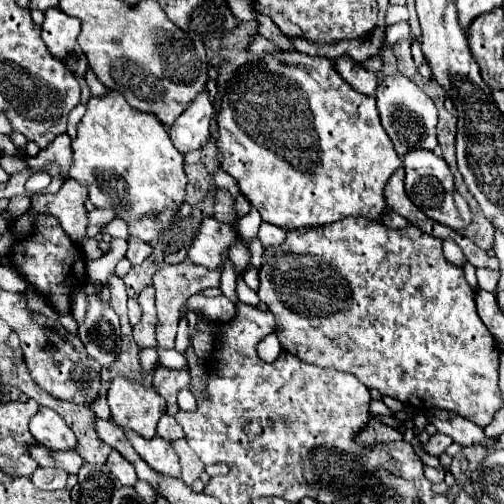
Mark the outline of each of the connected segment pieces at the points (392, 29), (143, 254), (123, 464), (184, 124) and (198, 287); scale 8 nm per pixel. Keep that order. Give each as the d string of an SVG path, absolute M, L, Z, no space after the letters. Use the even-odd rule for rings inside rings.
M404 21L394 23L394 25L388 25L388 27L386 27L386 41L388 41L390 45L396 45L396 43L398 43L400 39L404 39L404 37L408 37L408 39L412 39L412 41L414 41L412 31L410 31L410 27L408 27Z
M136 237L128 239L128 253L126 253L126 257L128 257L128 261L132 265L140 265L150 253L152 253L152 247L148 243L144 243L144 241L136 239Z
M110 451L108 459L106 459L106 467L110 469L110 473L122 483L122 485L134 485L138 481L134 467L118 453L118 451Z
M208 89L186 107L186 111L170 125L168 135L174 143L174 147L180 153L188 153L194 149L200 149L202 143L210 137L210 119L214 115L214 103L210 101Z
M178 263L178 265L166 265L154 273L152 281L156 289L156 311L158 311L158 327L156 327L156 339L158 339L158 349L174 349L174 339L176 339L176 329L180 323L180 309L186 305L186 301L194 295L200 293L208 287L218 287L220 285L220 271L210 271L202 265L194 263Z

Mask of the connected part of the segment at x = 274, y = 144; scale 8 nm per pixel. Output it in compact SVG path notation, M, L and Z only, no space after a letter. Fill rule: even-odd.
M296 49L290 51L280 51L280 53L266 53L262 57L256 57L244 65L240 65L234 73L234 77L230 79L224 95L222 95L222 105L220 105L220 113L218 113L218 133L216 133L216 147L220 151L220 167L234 177L234 181L240 187L240 193L252 203L252 207L256 207L262 215L264 221L274 223L284 227L286 231L292 229L300 229L300 227L310 227L310 225L326 225L326 223L334 223L338 219L356 215L356 217L368 217L372 221L378 221L380 215L384 215L386 209L386 199L384 199L384 185L388 183L390 175L400 167L400 159L390 143L390 137L386 135L386 131L380 125L380 117L378 117L378 109L376 109L376 99L362 95L358 91L354 91L340 75L338 71L334 71L334 61L328 57L310 57L304 55Z

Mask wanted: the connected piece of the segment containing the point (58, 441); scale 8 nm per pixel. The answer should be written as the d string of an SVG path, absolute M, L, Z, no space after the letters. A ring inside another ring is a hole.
M40 407L30 419L30 433L36 437L38 443L54 451L72 449L76 445L76 437L70 427L66 427L64 419L48 407Z

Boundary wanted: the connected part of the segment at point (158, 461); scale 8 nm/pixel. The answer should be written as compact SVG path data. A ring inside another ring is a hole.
M124 431L130 439L136 453L154 469L170 477L180 477L180 463L178 455L172 449L172 443L156 435L154 439L142 439L140 435L134 435L134 431Z

